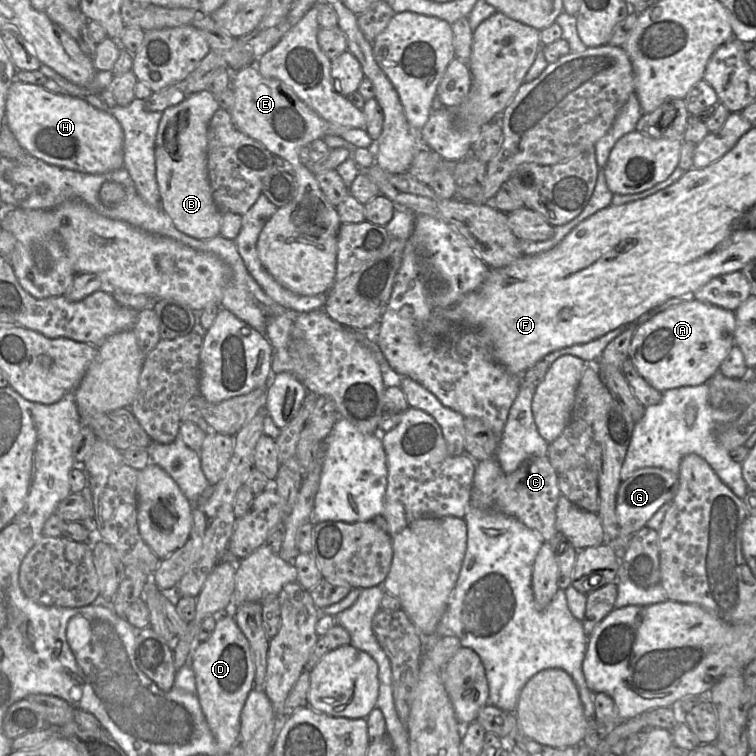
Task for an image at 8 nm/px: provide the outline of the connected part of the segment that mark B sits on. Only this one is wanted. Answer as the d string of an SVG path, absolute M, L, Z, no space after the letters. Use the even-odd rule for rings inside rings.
M202 90L180 104L163 111L155 141L156 178L160 192L160 207L182 233L199 240L208 240L220 235L222 212L212 197L208 177L207 148L208 126L219 104L213 94Z

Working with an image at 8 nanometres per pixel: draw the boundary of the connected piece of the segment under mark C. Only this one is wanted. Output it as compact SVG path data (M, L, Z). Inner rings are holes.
M548 456L529 458L513 473L505 473L495 457L476 462L470 505L478 509L512 516L536 531L544 542L558 536L556 507L561 496L558 473Z

